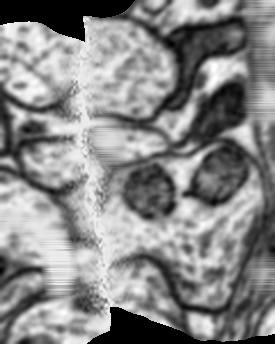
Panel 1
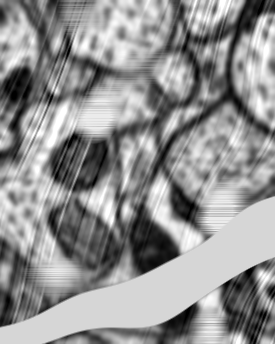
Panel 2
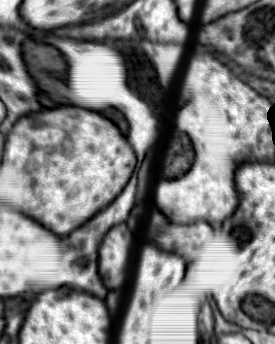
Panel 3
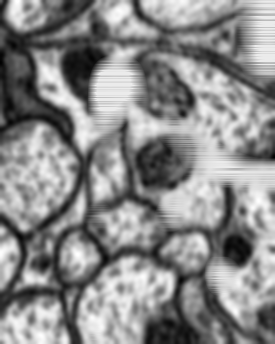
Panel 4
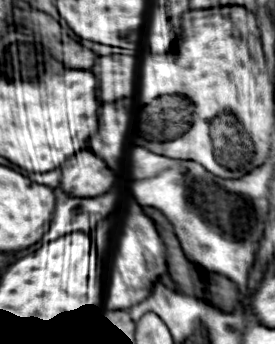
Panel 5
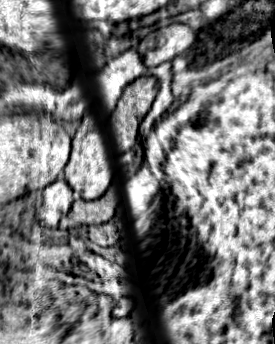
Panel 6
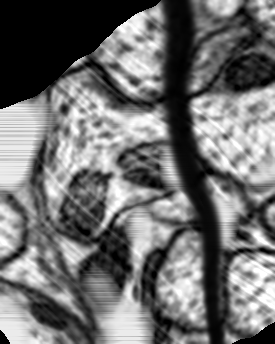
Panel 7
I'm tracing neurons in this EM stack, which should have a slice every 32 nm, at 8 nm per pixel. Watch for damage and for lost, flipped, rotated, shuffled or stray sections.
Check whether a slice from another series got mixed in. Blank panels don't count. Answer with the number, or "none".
6

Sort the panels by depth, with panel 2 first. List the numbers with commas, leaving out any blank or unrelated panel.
2, 3, 4, 5, 7, 1

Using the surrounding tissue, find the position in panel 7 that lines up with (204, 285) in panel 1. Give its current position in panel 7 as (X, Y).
(78, 94)

